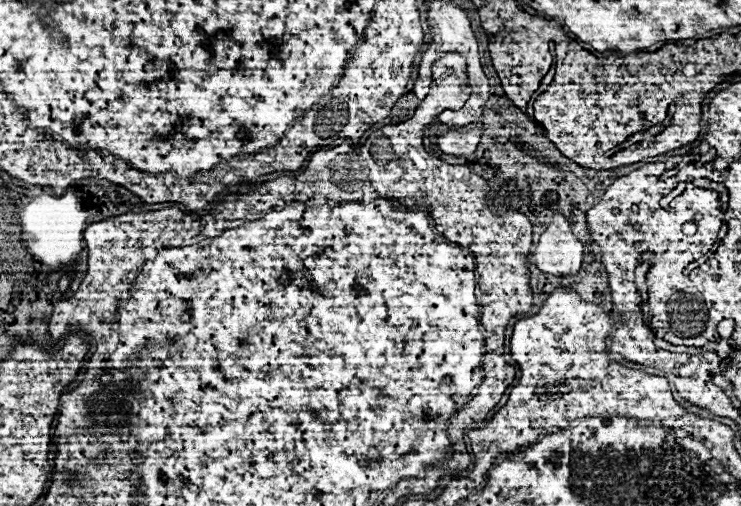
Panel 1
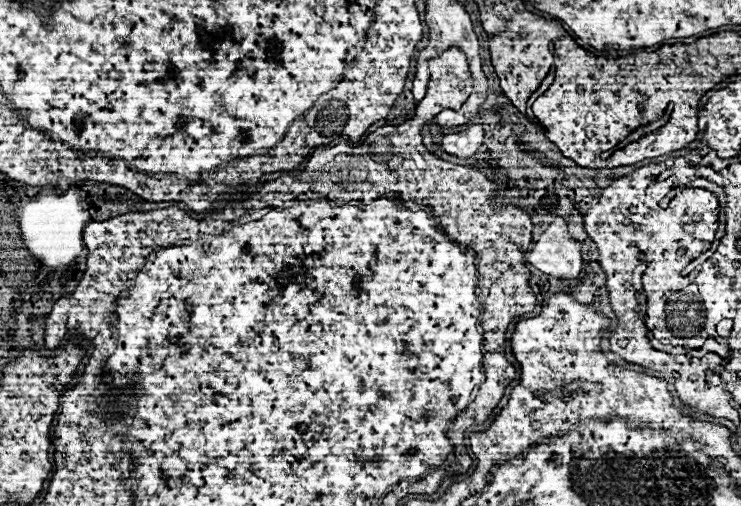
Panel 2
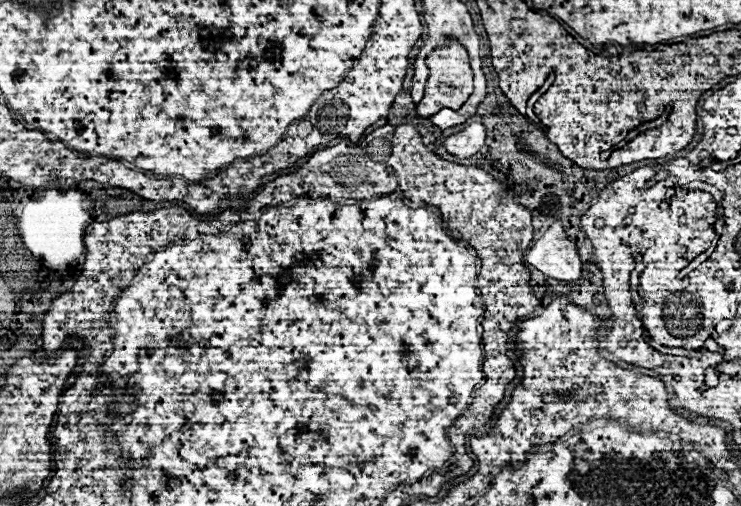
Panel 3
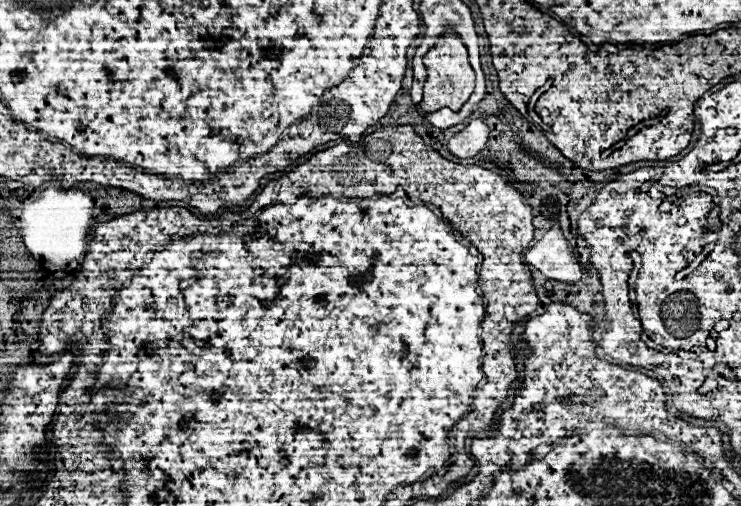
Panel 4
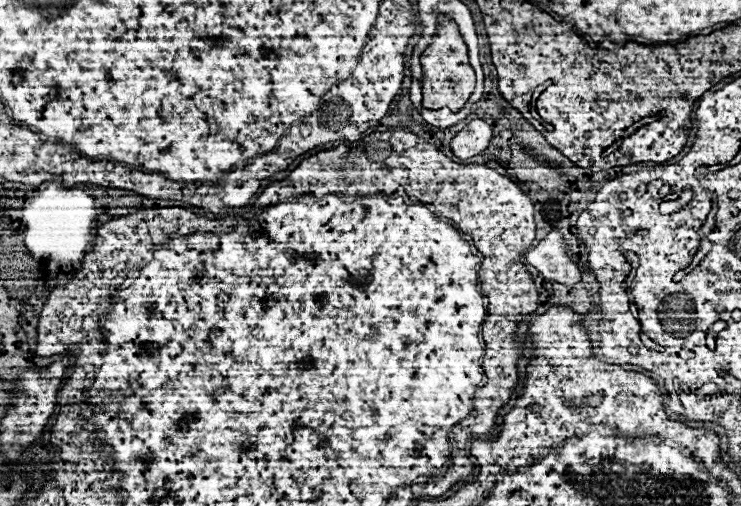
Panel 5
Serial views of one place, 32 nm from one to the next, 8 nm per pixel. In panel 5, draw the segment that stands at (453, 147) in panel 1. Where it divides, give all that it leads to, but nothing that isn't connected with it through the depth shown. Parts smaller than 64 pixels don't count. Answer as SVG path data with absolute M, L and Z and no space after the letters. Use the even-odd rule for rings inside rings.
M476 118L462 132L458 132L452 138L450 148L452 148L454 156L464 160L464 158L472 158L472 156L480 154L482 150L486 150L490 144L490 138L492 138L492 128L484 120Z

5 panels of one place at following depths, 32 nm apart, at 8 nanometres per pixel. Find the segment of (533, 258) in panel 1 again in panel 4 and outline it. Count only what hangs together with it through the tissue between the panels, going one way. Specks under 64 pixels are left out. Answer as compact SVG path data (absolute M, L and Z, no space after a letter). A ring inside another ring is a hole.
M552 226L542 240L538 240L526 252L526 262L538 268L546 278L572 284L580 280L580 262L574 254L574 248L564 238L562 228Z

